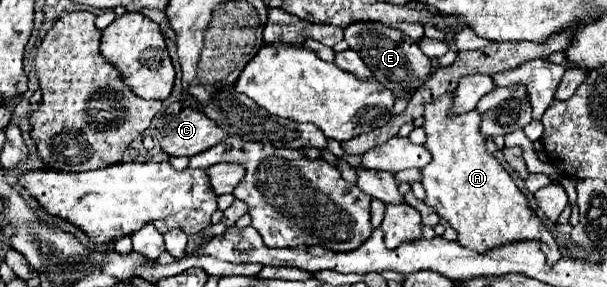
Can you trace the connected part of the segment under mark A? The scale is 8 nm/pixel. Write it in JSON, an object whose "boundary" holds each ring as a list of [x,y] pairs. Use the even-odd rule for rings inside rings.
{"boundary":[[[452,93],[442,95],[434,103],[428,103],[424,111],[424,131],[426,131],[426,149],[432,153],[432,161],[422,169],[422,185],[426,189],[426,205],[432,205],[434,211],[450,223],[450,227],[458,233],[458,243],[462,247],[488,253],[490,249],[514,243],[514,241],[536,241],[542,247],[542,253],[546,255],[546,263],[554,265],[562,255],[560,249],[550,235],[550,231],[536,219],[534,211],[528,207],[528,199],[522,195],[522,191],[516,187],[512,177],[504,171],[504,167],[496,161],[492,153],[486,151],[484,141],[486,137],[480,135],[480,115],[476,111],[464,113],[464,115],[448,115],[448,109],[452,105]]]}

